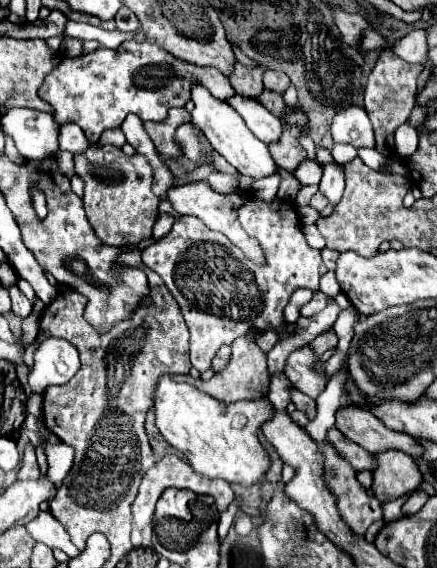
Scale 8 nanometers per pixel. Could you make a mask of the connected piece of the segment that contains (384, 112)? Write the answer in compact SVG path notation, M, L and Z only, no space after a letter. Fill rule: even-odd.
M381 51L381 57L375 65L375 69L369 75L369 83L365 89L365 111L369 113L369 119L373 123L375 131L375 149L383 155L393 155L393 131L397 125L407 121L411 115L411 109L415 107L415 91L417 91L417 77L421 73L421 65L413 65L403 61L391 51Z

